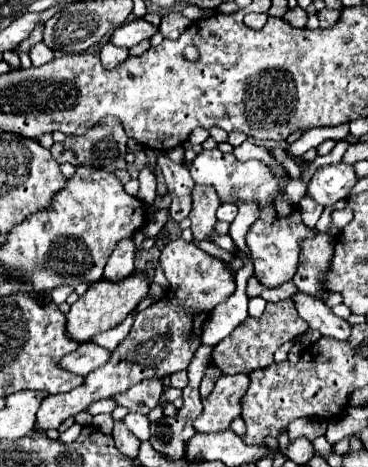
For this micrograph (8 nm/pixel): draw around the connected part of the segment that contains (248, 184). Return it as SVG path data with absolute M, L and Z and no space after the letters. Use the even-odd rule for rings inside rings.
M218 149L212 151L202 151L196 155L196 159L188 165L190 175L194 183L198 185L208 185L214 187L220 201L224 203L234 203L236 199L240 201L258 201L262 205L260 219L252 225L250 233L246 235L246 243L250 247L250 255L254 261L254 275L258 281L266 287L276 287L284 281L292 281L296 267L298 267L298 253L300 253L300 243L308 237L312 237L316 231L308 229L302 219L298 207L292 207L284 201L282 189L284 183L290 177L276 179L268 165L262 161L238 161L232 153L222 153Z

